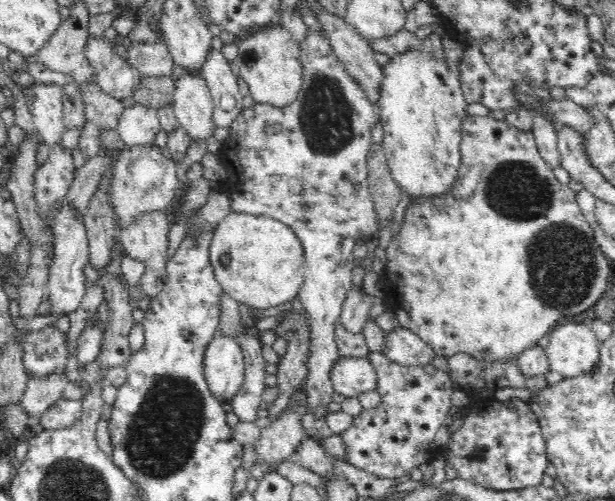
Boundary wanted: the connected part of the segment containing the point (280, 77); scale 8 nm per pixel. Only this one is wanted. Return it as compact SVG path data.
M271 24L263 31L250 32L238 39L239 53L234 63L248 85L249 95L257 103L274 106L277 110L294 104L304 85L304 63L300 42L281 25Z

